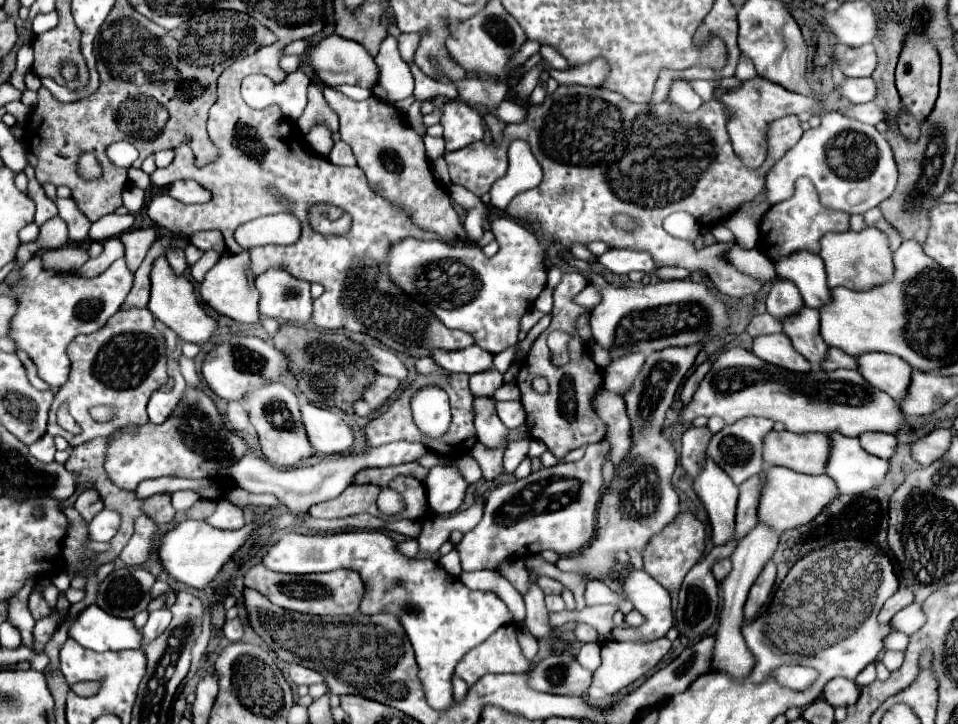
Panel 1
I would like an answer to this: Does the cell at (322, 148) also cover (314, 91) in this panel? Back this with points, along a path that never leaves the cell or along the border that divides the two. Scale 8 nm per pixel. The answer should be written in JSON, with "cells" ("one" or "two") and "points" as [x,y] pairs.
{"cells":"two","points":[[305,135],[310,131],[310,128],[313,125],[315,125],[315,123],[321,122],[330,127],[330,130],[333,132],[333,135],[335,137]]}

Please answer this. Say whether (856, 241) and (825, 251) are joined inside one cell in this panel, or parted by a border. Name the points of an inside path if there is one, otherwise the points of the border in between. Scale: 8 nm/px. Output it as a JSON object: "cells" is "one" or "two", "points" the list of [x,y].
{"cells":"one","points":[[840,246]]}

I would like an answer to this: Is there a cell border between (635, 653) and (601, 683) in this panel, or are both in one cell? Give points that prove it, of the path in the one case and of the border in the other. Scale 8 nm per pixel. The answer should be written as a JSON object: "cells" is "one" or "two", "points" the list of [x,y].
{"cells":"one","points":[[620,673]]}

